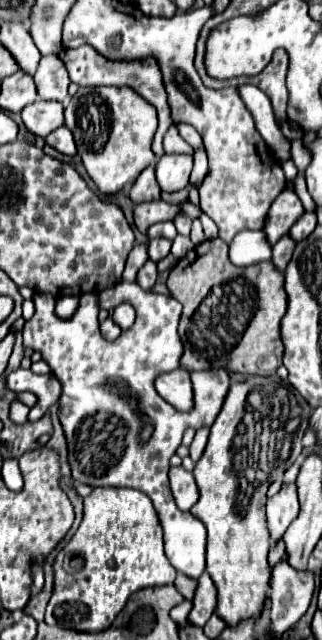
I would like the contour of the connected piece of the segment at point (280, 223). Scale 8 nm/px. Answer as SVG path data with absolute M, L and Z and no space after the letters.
M286 188L278 194L278 198L272 202L268 218L266 218L266 226L264 232L268 236L268 242L274 244L278 242L278 238L282 238L290 226L304 214L304 206L300 202L300 198L296 196L296 192L292 188Z

